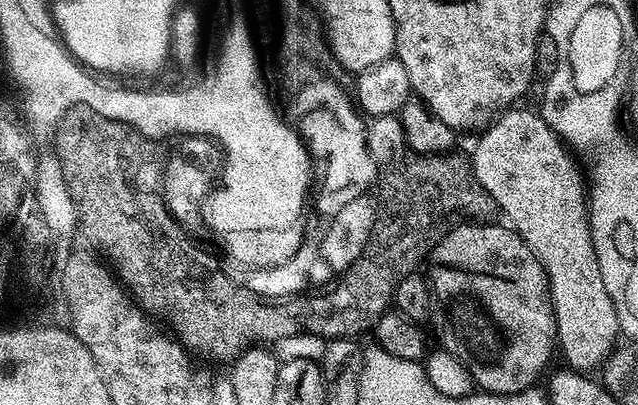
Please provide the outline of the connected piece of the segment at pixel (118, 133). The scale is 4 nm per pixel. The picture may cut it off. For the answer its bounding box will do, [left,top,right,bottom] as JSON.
[53,106,497,364]

